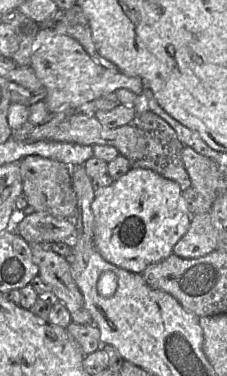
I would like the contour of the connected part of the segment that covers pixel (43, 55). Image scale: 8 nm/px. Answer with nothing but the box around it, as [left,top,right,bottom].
[30,28,144,113]

